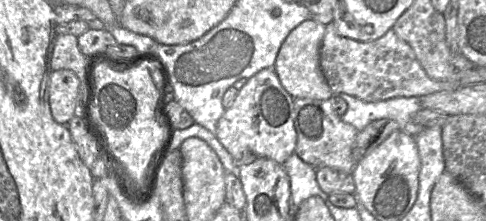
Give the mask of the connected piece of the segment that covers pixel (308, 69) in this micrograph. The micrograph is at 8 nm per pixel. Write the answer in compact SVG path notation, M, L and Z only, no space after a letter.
M312 18L301 22L286 37L277 54L274 71L283 88L292 98L309 98L327 101L333 96L320 69L320 46L325 25Z

